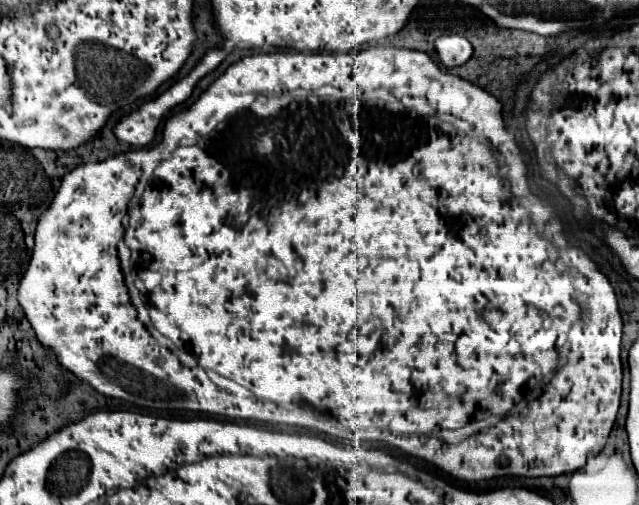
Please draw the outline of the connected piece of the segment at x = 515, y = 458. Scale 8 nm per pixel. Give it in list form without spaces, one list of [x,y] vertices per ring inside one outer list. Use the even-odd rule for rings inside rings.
[[[377,44],[377,45],[375,45],[375,46],[372,46],[372,48],[366,48],[366,50],[360,50],[360,52],[330,52],[330,54],[329,54],[329,53],[327,53],[327,52],[320,52],[320,54],[304,54],[304,52],[276,52],[276,54],[254,54],[254,55],[252,55],[252,56],[247,56],[247,57],[245,57],[245,58],[243,58],[243,59],[242,59],[242,60],[240,60],[240,61],[238,61],[238,62],[237,62],[237,63],[235,63],[235,64],[233,64],[233,65],[231,65],[231,66],[230,66],[230,67],[229,67],[229,68],[228,68],[228,69],[227,69],[227,70],[226,70],[226,72],[225,72],[225,73],[224,73],[224,74],[223,74],[223,75],[222,75],[222,76],[220,76],[220,77],[219,77],[219,78],[218,78],[218,79],[216,79],[216,80],[215,80],[215,81],[214,81],[214,83],[213,83],[213,84],[212,84],[212,85],[210,85],[210,86],[209,86],[209,88],[208,88],[208,89],[207,89],[207,90],[206,90],[206,91],[205,91],[205,92],[204,92],[204,93],[202,93],[202,94],[201,94],[201,96],[200,96],[200,97],[199,97],[199,98],[198,98],[198,104],[196,104],[196,110],[186,110],[186,112],[182,112],[182,114],[187,114],[187,115],[179,115],[179,123],[166,123],[166,124],[165,124],[165,128],[164,128],[164,133],[166,133],[166,134],[167,134],[167,136],[165,136],[165,138],[172,138],[172,140],[166,140],[166,142],[168,142],[168,144],[170,144],[170,146],[174,146],[174,150],[170,150],[170,154],[168,154],[168,156],[167,156],[167,159],[168,159],[168,158],[170,158],[170,156],[171,156],[171,154],[172,154],[172,152],[173,152],[173,151],[174,151],[174,154],[172,154],[172,158],[170,158],[170,160],[164,160],[164,162],[162,162],[162,164],[160,164],[160,166],[158,166],[158,168],[156,168],[156,170],[154,170],[154,168],[155,168],[155,167],[157,167],[157,166],[156,166],[156,163],[155,163],[155,162],[153,162],[153,163],[145,163],[145,164],[143,164],[143,166],[142,166],[142,156],[140,156],[140,154],[142,154],[142,152],[128,152],[128,154],[124,154],[124,156],[116,156],[116,158],[110,158],[110,160],[106,160],[106,162],[96,162],[96,164],[82,164],[82,166],[78,166],[78,168],[74,168],[74,170],[72,170],[72,172],[68,172],[68,176],[64,176],[64,180],[62,180],[62,186],[60,186],[60,190],[58,190],[58,192],[56,192],[56,202],[54,202],[54,204],[50,204],[50,208],[48,208],[48,212],[44,212],[44,216],[42,216],[42,218],[40,218],[40,224],[38,224],[38,228],[36,228],[36,236],[34,236],[34,242],[36,242],[36,246],[34,246],[34,254],[32,254],[32,258],[30,258],[30,264],[28,264],[28,270],[26,270],[26,274],[24,274],[24,278],[22,278],[22,280],[20,280],[20,288],[18,288],[18,302],[20,302],[20,306],[22,306],[22,308],[24,308],[24,314],[26,314],[26,318],[28,318],[28,322],[30,322],[30,324],[32,324],[32,328],[34,328],[34,332],[36,332],[36,336],[38,336],[38,340],[40,340],[40,342],[42,342],[42,344],[44,344],[44,346],[48,346],[48,348],[52,348],[52,350],[54,350],[54,352],[56,352],[56,356],[58,356],[58,362],[60,362],[60,364],[62,364],[62,366],[64,366],[64,368],[66,368],[66,370],[70,370],[70,372],[72,372],[72,374],[76,374],[76,376],[78,376],[78,378],[80,378],[80,380],[84,380],[84,382],[88,382],[88,384],[90,384],[90,386],[92,386],[92,388],[96,388],[96,390],[98,390],[98,392],[100,392],[100,394],[104,394],[104,396],[110,396],[110,398],[120,398],[120,400],[126,400],[126,402],[132,402],[132,404],[138,404],[138,406],[144,406],[144,408],[156,408],[156,410],[192,410],[192,412],[206,412],[206,414],[222,414],[222,416],[228,416],[228,418],[242,418],[242,420],[258,420],[258,422],[272,422],[272,424],[288,424],[288,426],[302,426],[302,428],[314,428],[314,430],[318,430],[318,426],[320,426],[320,422],[330,422],[330,424],[332,424],[332,426],[336,426],[336,428],[346,428],[346,430],[352,430],[352,432],[358,432],[358,430],[368,430],[368,428],[380,428],[380,430],[390,430],[390,432],[420,432],[420,436],[400,436],[400,438],[402,438],[402,440],[400,440],[400,442],[398,442],[398,448],[400,448],[400,450],[402,450],[402,452],[420,452],[420,458],[422,458],[422,460],[426,460],[426,462],[430,462],[430,464],[434,464],[434,466],[436,466],[436,467],[438,467],[438,468],[439,468],[439,469],[440,469],[440,470],[441,470],[441,471],[443,471],[443,472],[444,472],[444,473],[446,473],[446,474],[448,474],[448,475],[450,475],[450,476],[456,476],[456,478],[460,478],[460,480],[468,480],[468,482],[478,482],[478,480],[484,480],[484,478],[486,478],[486,480],[488,480],[488,478],[496,478],[496,476],[530,476],[530,478],[536,478],[536,476],[560,476],[560,474],[564,474],[564,472],[574,472],[574,470],[578,470],[578,468],[582,468],[582,466],[584,466],[584,464],[586,464],[586,460],[588,460],[588,458],[590,458],[590,456],[596,456],[596,454],[598,454],[598,452],[600,452],[600,450],[602,450],[602,448],[604,448],[604,444],[606,444],[606,440],[608,440],[608,434],[610,434],[610,430],[612,430],[612,424],[614,424],[614,420],[616,420],[616,412],[618,412],[618,406],[620,406],[620,392],[622,392],[622,364],[620,364],[620,336],[622,336],[622,318],[620,318],[620,312],[618,312],[618,302],[616,302],[616,294],[614,294],[614,290],[612,290],[612,286],[610,286],[610,282],[608,282],[608,280],[606,280],[606,276],[604,276],[604,274],[600,274],[600,272],[598,272],[598,268],[596,268],[596,264],[594,264],[594,262],[592,262],[592,259],[591,259],[591,257],[590,257],[590,256],[589,256],[589,255],[588,255],[588,254],[587,254],[587,253],[586,253],[586,252],[585,252],[585,250],[584,250],[584,249],[582,249],[582,248],[581,248],[581,247],[580,247],[580,246],[578,246],[578,245],[574,245],[574,244],[570,244],[570,243],[569,243],[569,242],[568,242],[568,240],[567,240],[567,237],[566,237],[566,229],[565,229],[565,225],[564,225],[564,223],[562,223],[562,222],[561,222],[561,221],[560,221],[560,220],[559,220],[559,219],[558,219],[558,218],[557,218],[557,210],[556,210],[556,208],[555,208],[555,207],[554,207],[554,206],[553,206],[553,205],[551,205],[551,204],[550,204],[550,203],[549,203],[549,202],[548,202],[548,201],[547,201],[547,200],[544,200],[544,199],[542,199],[542,198],[540,198],[540,197],[538,197],[538,196],[536,196],[536,195],[534,195],[534,194],[533,194],[533,193],[532,193],[532,192],[531,192],[531,191],[530,191],[530,184],[529,184],[529,174],[528,174],[528,172],[529,172],[529,168],[528,168],[528,166],[527,166],[527,164],[526,164],[526,162],[525,162],[525,160],[524,160],[524,155],[523,155],[523,151],[522,151],[522,150],[521,150],[521,149],[520,149],[520,150],[519,150],[519,147],[518,147],[518,145],[517,145],[517,144],[516,144],[516,142],[515,142],[515,139],[514,139],[514,136],[513,136],[513,134],[511,134],[511,133],[510,133],[510,132],[509,132],[509,131],[508,131],[508,130],[507,130],[507,128],[506,128],[506,127],[505,127],[505,125],[504,125],[504,122],[503,122],[503,118],[502,118],[502,103],[501,103],[501,102],[498,102],[498,100],[496,100],[496,98],[494,98],[494,96],[490,96],[490,94],[488,94],[488,92],[486,92],[486,90],[482,90],[482,88],[478,88],[478,86],[472,86],[472,84],[470,84],[470,82],[466,82],[466,80],[462,80],[462,78],[458,78],[458,76],[454,76],[454,74],[448,74],[448,72],[442,72],[442,70],[440,70],[440,68],[438,68],[438,64],[436,64],[436,62],[434,62],[434,60],[432,60],[432,58],[430,58],[430,56],[428,56],[428,54],[424,54],[424,52],[416,52],[416,50],[406,50],[406,48],[384,48],[384,46],[381,46],[381,45],[380,45],[380,44]],[[260,95],[265,95],[265,96],[267,96],[267,97],[274,97],[274,98],[277,98],[277,99],[279,99],[279,101],[280,101],[280,110],[278,110],[278,112],[276,112],[276,114],[274,114],[274,116],[272,116],[272,118],[260,118],[260,116],[256,116],[256,114],[254,114],[254,112],[252,112],[252,110],[248,110],[248,108],[249,108],[249,107],[250,107],[250,105],[251,105],[251,104],[252,104],[252,103],[253,103],[253,101],[254,101],[254,100],[255,100],[255,99],[256,99],[256,98],[257,98],[257,97],[258,97],[258,96],[260,96]],[[412,96],[420,96],[420,98],[426,98],[426,100],[428,100],[428,102],[436,102],[436,110],[434,110],[434,108],[428,108],[428,104],[424,104],[424,100],[412,100]],[[436,112],[442,112],[442,114],[452,114],[452,116],[458,116],[458,118],[462,118],[462,120],[466,120],[466,122],[468,122],[468,124],[470,124],[470,126],[472,126],[472,128],[474,128],[474,129],[475,129],[475,131],[476,131],[476,135],[477,135],[477,138],[479,138],[479,139],[481,139],[481,138],[482,138],[482,137],[484,137],[484,138],[485,138],[485,140],[487,140],[487,141],[488,141],[488,142],[489,142],[489,143],[490,143],[490,144],[491,144],[491,146],[492,146],[492,147],[493,147],[493,148],[494,148],[494,149],[496,149],[496,150],[497,150],[497,151],[498,151],[498,153],[499,153],[499,159],[500,159],[500,161],[501,161],[501,162],[502,162],[502,163],[503,163],[503,164],[504,164],[504,165],[505,165],[505,167],[503,167],[503,169],[507,169],[507,170],[508,170],[508,175],[507,175],[507,177],[506,177],[506,181],[508,181],[508,182],[507,182],[507,183],[508,183],[508,185],[509,185],[509,186],[510,186],[510,188],[508,188],[508,186],[506,186],[506,182],[504,182],[504,178],[502,178],[502,176],[500,176],[500,174],[498,174],[498,164],[496,164],[496,158],[494,158],[494,154],[492,154],[492,150],[490,150],[490,148],[488,148],[488,146],[484,146],[484,144],[480,144],[480,142],[478,142],[478,140],[474,140],[474,138],[472,138],[472,136],[460,136],[460,134],[456,134],[456,132],[454,132],[454,128],[452,128],[452,126],[448,126],[448,124],[444,124],[444,122],[440,122],[440,120],[438,120],[438,118],[436,118]],[[140,196],[142,196],[142,200],[140,200],[140,202],[138,202],[138,204],[136,204],[136,206],[132,206],[132,208],[130,208],[130,228],[128,228],[128,230],[126,230],[126,243],[125,243],[125,241],[124,241],[124,240],[123,240],[123,239],[122,239],[122,236],[124,236],[124,228],[127,228],[127,227],[128,227],[128,223],[129,223],[129,222],[128,222],[128,218],[129,218],[129,217],[128,217],[128,204],[130,204],[130,200],[132,200],[132,203],[134,203],[134,202],[137,202],[137,201],[138,201],[138,199],[139,199],[139,198],[140,198]],[[530,219],[531,219],[531,220],[532,220],[532,221],[533,221],[533,222],[534,222],[534,223],[535,223],[535,224],[536,224],[536,225],[538,225],[538,226],[541,226],[541,227],[542,227],[542,228],[543,228],[543,232],[544,232],[544,234],[545,234],[545,236],[546,236],[546,237],[547,237],[547,238],[544,238],[544,234],[542,234],[542,232],[540,232],[540,230],[538,230],[538,228],[536,228],[536,226],[534,226],[534,224],[532,224],[532,222],[530,222]],[[126,244],[128,244],[128,246],[130,246],[130,250],[132,250],[132,264],[134,264],[134,272],[136,272],[136,278],[134,278],[134,279],[133,279],[133,277],[130,277],[130,274],[131,274],[131,272],[132,272],[132,270],[133,270],[133,266],[132,266],[132,264],[131,264],[131,260],[130,260],[130,255],[131,255],[131,252],[130,252],[130,250],[129,250],[129,248],[128,248],[128,246],[127,246],[127,245],[126,245]],[[572,264],[574,264],[574,268],[576,268],[576,270],[578,270],[578,274],[580,274],[580,276],[582,276],[582,278],[584,278],[584,284],[588,284],[588,290],[590,290],[590,292],[588,292],[588,298],[586,298],[586,290],[584,290],[584,284],[582,284],[582,280],[580,280],[580,282],[576,282],[576,286],[574,286],[574,280],[572,280],[572,276],[574,276],[574,274],[572,274],[572,268],[570,268],[570,266],[572,266]],[[148,310],[150,310],[150,316],[152,316],[152,322],[154,322],[154,326],[156,326],[156,328],[158,328],[158,330],[160,330],[160,332],[162,332],[162,334],[164,334],[164,336],[166,336],[166,338],[170,338],[170,340],[172,340],[172,343],[171,343],[171,344],[172,344],[172,345],[174,345],[174,346],[175,346],[175,347],[177,347],[177,348],[179,348],[179,349],[185,349],[185,350],[187,350],[187,351],[188,351],[188,352],[190,352],[190,354],[192,354],[192,356],[196,356],[196,358],[197,358],[197,361],[198,361],[198,366],[197,366],[197,367],[198,367],[198,368],[197,368],[197,367],[194,367],[194,368],[190,368],[190,367],[188,367],[188,366],[184,366],[184,364],[182,364],[182,362],[180,362],[180,360],[178,360],[178,358],[176,358],[176,356],[174,356],[174,354],[172,354],[172,352],[170,352],[170,350],[166,350],[166,348],[164,348],[164,346],[160,346],[160,344],[158,344],[158,342],[156,342],[156,340],[154,340],[154,338],[155,338],[155,339],[156,339],[156,329],[155,329],[155,328],[154,328],[154,327],[152,327],[152,324],[151,324],[151,321],[150,321],[150,316],[149,316],[149,311],[148,311]],[[582,312],[586,312],[586,320],[582,320],[582,316],[580,316],[580,314],[582,314]],[[581,330],[582,330],[582,332],[584,332],[584,344],[582,344],[582,346],[580,346],[580,348],[578,348],[578,352],[576,352],[576,354],[574,354],[574,356],[568,356],[568,360],[566,360],[566,362],[560,362],[560,360],[558,360],[558,358],[556,358],[556,352],[558,352],[558,344],[560,344],[560,342],[562,342],[562,340],[564,340],[564,338],[566,338],[566,336],[568,336],[568,337],[569,337],[569,338],[571,338],[571,337],[574,337],[574,336],[578,336],[578,335],[579,335],[579,333],[580,333],[580,332],[581,332]],[[486,418],[498,418],[498,422],[496,422],[496,426],[484,426],[484,428],[478,428],[478,430],[476,430],[476,432],[474,432],[474,434],[472,434],[472,436],[468,436],[468,438],[466,438],[466,440],[460,440],[460,442],[458,442],[458,440],[448,440],[448,436],[452,436],[452,434],[454,434],[454,432],[458,432],[458,430],[464,430],[464,428],[466,428],[466,426],[472,426],[472,424],[478,424],[478,422],[480,422],[480,420],[486,420]]]

